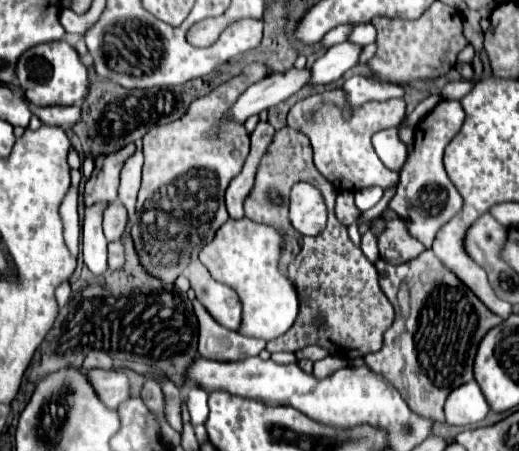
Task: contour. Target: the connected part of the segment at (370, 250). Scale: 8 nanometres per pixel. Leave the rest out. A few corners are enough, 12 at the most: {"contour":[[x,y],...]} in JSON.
{"contour":[[379,218],[375,228],[367,230],[361,238],[361,250],[367,260],[375,264],[377,252],[377,234],[383,228]]}

